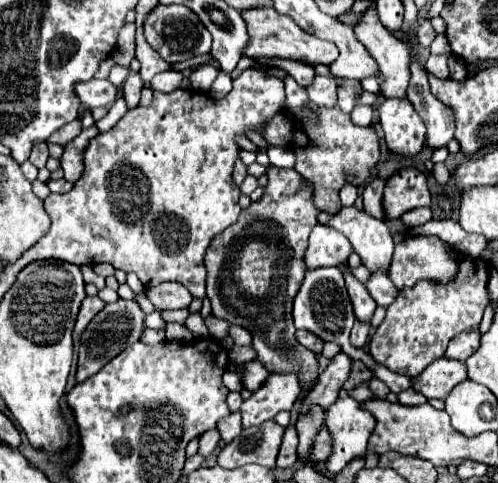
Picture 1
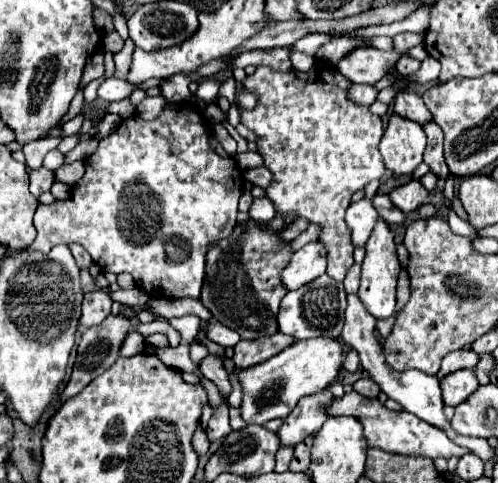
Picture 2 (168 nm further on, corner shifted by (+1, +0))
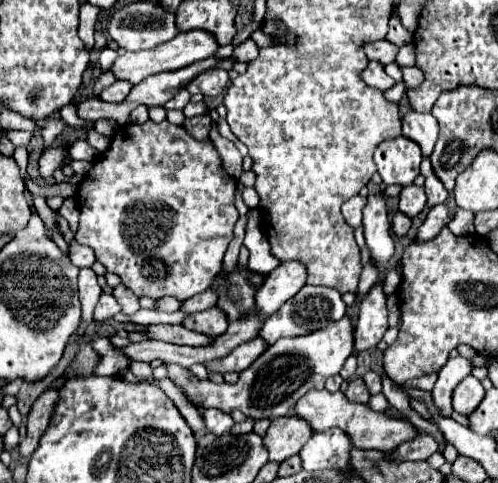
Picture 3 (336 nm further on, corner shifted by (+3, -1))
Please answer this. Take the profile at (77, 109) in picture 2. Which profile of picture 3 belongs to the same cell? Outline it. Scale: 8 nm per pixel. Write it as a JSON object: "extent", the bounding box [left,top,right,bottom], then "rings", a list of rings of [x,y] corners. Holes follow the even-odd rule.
{"extent":[7,129,32,147],"rings":[[[9,129],[7,137],[13,143],[13,145],[15,145],[15,147],[27,146],[31,140],[32,133],[28,131]]]}

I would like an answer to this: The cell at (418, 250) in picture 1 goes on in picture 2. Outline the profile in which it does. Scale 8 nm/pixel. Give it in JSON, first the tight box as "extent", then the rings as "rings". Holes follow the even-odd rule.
{"extent":[397,266,409,310],"rings":[[[409,266],[401,268],[399,284],[397,284],[397,310],[403,308],[403,304],[409,300]]]}

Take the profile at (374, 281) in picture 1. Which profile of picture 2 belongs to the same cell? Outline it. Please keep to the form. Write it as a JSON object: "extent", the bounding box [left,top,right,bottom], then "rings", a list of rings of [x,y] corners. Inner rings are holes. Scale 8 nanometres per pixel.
{"extent":[357,220,399,318],"rings":[[[379,220],[379,224],[375,226],[375,232],[371,234],[371,240],[367,242],[367,254],[363,260],[363,270],[361,270],[361,288],[357,292],[357,296],[361,298],[361,302],[365,304],[365,308],[375,316],[375,318],[389,318],[395,314],[395,290],[397,290],[397,276],[399,276],[399,258],[397,258],[397,250],[395,250],[395,240],[393,240],[393,232],[389,230],[389,226]]]}

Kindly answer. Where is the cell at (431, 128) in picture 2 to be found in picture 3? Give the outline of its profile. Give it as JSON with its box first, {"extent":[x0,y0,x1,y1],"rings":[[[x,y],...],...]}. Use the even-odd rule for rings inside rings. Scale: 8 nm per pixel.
{"extent":[421,159,447,207],"rings":[[[423,159],[421,163],[421,175],[425,175],[425,191],[427,191],[427,207],[435,207],[439,203],[445,203],[447,199],[447,189],[441,185],[441,181],[435,177],[433,173],[433,167],[431,167],[431,161],[429,159]]]}

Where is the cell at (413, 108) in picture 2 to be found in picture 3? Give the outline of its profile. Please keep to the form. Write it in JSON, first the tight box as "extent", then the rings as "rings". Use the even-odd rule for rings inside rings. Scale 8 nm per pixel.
{"extent":[403,111,439,157],"rings":[[[409,111],[403,117],[403,135],[409,137],[411,141],[415,141],[421,147],[423,155],[429,157],[435,147],[437,135],[439,135],[439,125],[431,113],[423,115],[423,113]]]}

